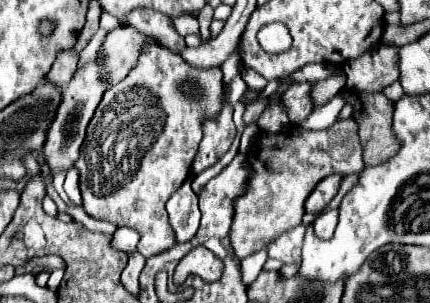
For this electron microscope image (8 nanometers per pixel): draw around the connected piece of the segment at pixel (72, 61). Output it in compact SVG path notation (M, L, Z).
M66 50L58 54L58 60L54 62L52 70L46 74L50 78L50 82L54 82L56 86L66 86L72 78L72 74L78 68L78 54L74 54L74 50Z

